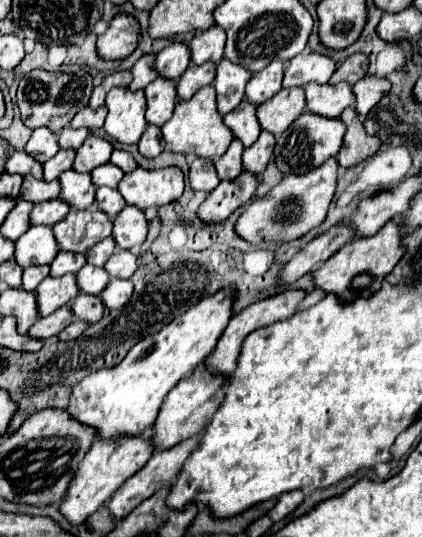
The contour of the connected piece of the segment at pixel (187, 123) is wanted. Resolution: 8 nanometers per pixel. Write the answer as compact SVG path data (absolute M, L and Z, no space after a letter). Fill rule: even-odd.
M212 85L200 89L190 101L176 103L174 115L162 127L162 141L172 153L194 153L196 157L208 161L216 161L226 153L228 145L232 143L232 133L228 133L228 127L216 109L216 91Z

